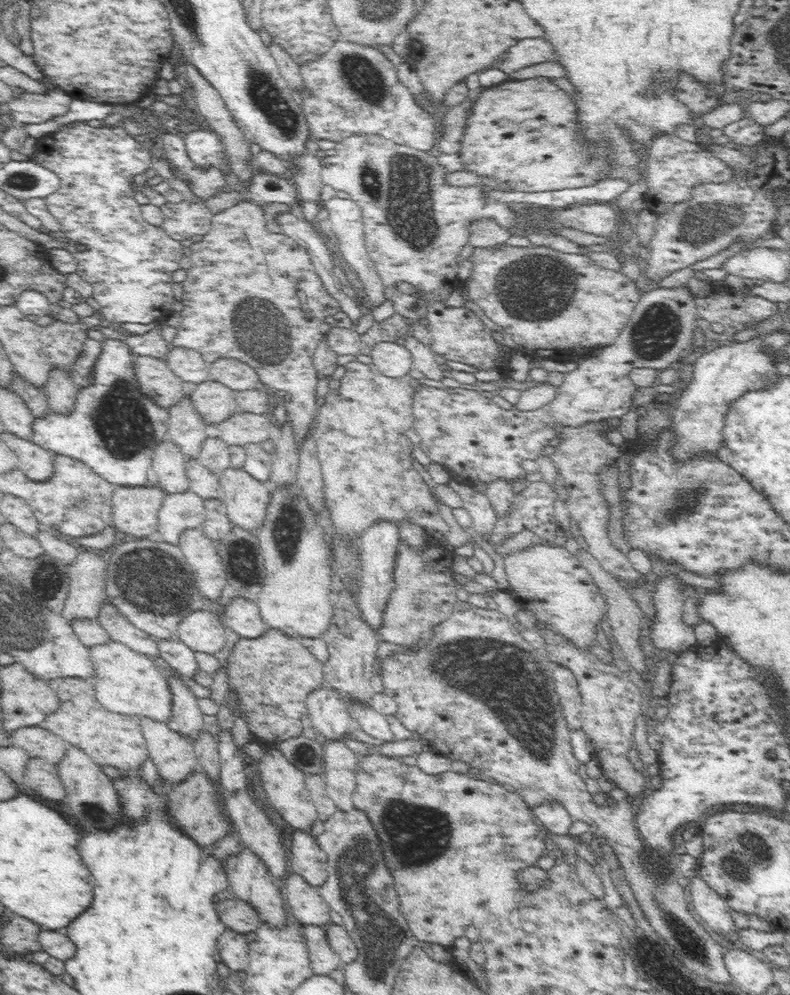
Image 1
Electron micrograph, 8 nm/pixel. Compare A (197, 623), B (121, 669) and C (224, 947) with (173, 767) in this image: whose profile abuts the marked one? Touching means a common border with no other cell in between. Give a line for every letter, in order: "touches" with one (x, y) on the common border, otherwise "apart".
A: apart
B: touches (154, 718)
C: apart

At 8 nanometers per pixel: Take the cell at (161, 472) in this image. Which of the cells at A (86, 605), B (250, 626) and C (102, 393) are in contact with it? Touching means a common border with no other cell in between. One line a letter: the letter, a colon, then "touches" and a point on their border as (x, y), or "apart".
A: apart
B: apart
C: touches (152, 459)

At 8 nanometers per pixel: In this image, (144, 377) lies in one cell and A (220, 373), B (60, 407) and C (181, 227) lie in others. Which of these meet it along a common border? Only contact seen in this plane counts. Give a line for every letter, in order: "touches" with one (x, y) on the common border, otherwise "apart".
A: apart
B: apart
C: apart

